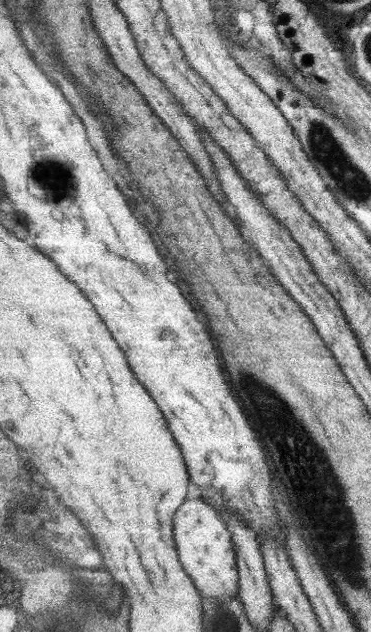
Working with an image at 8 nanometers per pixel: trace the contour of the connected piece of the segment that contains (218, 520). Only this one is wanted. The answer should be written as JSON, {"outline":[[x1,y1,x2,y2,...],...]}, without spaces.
{"outline":[[204,499,185,501,174,515,174,541,186,573,193,578,204,598,217,598,224,603,239,595,241,587,233,534,218,509]]}

